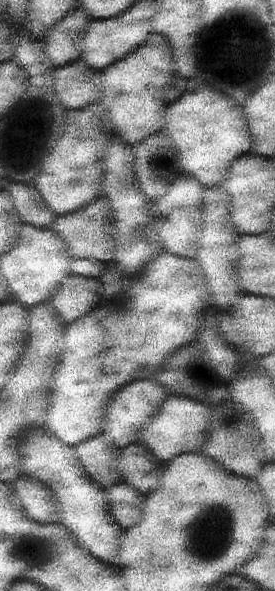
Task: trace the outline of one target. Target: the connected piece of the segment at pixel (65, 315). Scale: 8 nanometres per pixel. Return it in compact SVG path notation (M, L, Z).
M70 274L64 279L64 285L66 287L62 287L62 291L58 291L51 301L61 321L68 325L95 309L101 292L101 281Z

